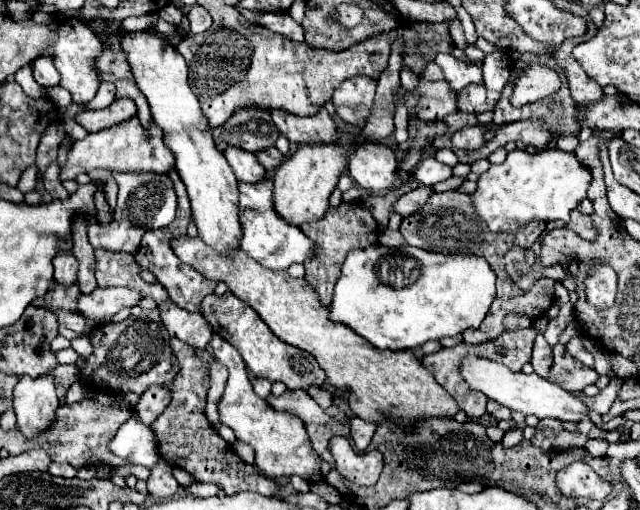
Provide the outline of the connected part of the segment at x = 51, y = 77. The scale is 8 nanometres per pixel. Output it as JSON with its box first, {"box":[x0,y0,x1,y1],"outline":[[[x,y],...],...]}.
{"box":[32,57,60,87],"outline":[[[40,57],[32,63],[32,75],[36,79],[38,85],[42,87],[52,87],[52,85],[58,85],[60,79],[58,79],[58,69],[54,67],[54,63],[50,61],[50,57]]]}

